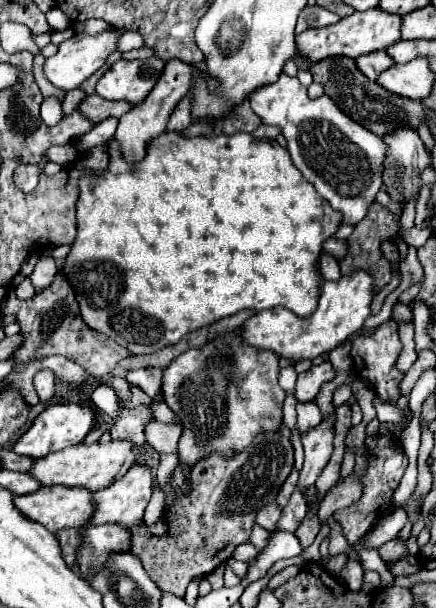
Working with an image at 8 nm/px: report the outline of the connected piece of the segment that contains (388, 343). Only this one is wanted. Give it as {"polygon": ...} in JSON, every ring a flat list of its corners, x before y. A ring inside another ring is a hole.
{"polygon":[[386,321,380,327,376,327,376,331,370,337,356,337,352,343,352,359,354,359,354,369,358,373,360,379,366,379,370,383,370,387,376,391,378,397,382,397,382,401,396,405,398,397,400,397,400,381,404,377,404,373,400,373,396,369,396,359,402,351,402,343,398,339,398,325,394,321]]}

